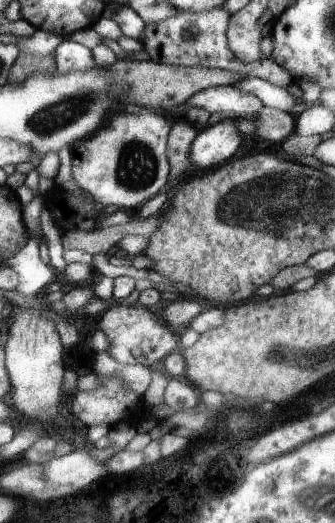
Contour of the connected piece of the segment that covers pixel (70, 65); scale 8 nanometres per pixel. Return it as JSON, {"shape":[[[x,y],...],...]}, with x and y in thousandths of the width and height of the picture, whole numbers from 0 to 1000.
{"shape":[[[188,73],[158,101],[167,115],[167,138],[176,141],[245,136],[290,126],[266,94],[203,73]]]}

